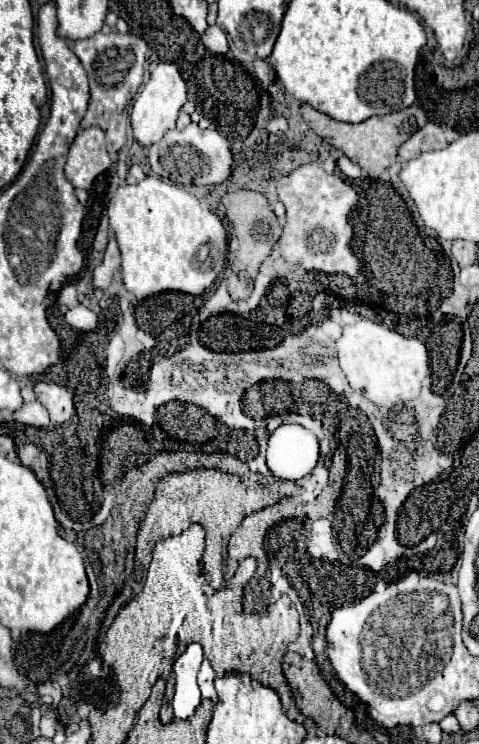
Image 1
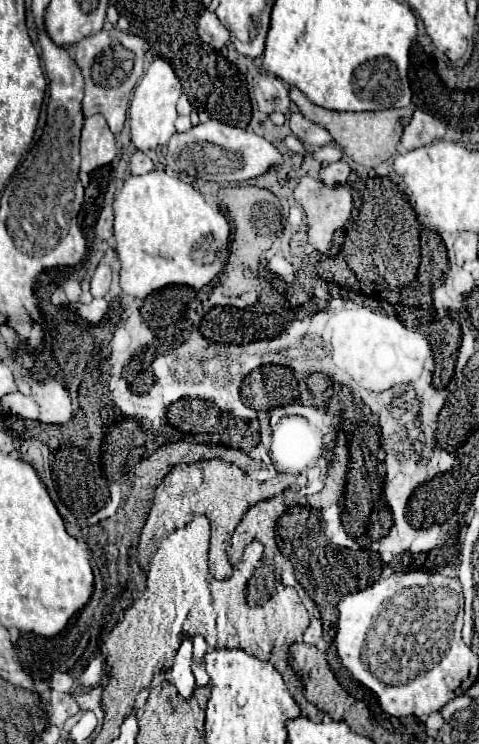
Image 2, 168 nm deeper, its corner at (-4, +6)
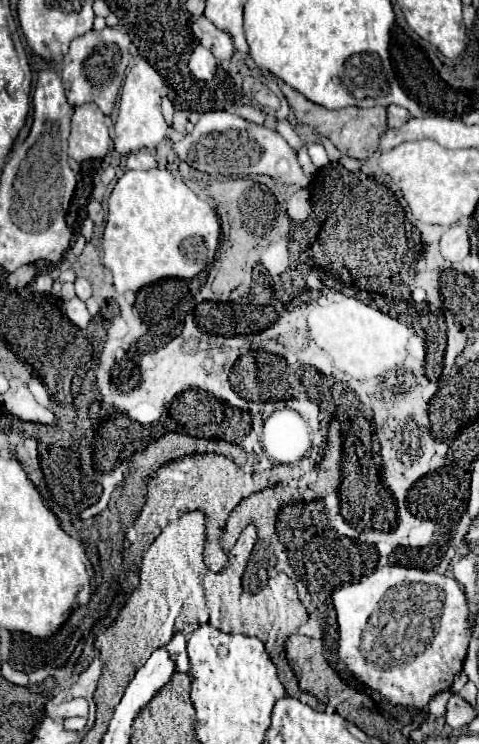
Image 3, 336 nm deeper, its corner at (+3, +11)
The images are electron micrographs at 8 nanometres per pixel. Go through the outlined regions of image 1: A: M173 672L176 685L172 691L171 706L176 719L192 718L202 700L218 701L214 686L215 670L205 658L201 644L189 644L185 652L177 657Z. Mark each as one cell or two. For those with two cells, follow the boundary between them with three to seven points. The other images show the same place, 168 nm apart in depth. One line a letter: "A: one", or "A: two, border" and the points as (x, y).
A: two, border (206, 658), (200, 665), (197, 674), (197, 684), (202, 699)

